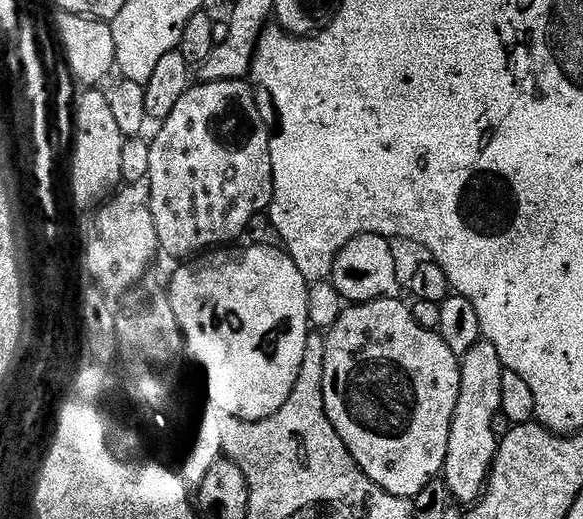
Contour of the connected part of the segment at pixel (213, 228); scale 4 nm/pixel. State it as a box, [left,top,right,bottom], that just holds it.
[146,80,273,259]

